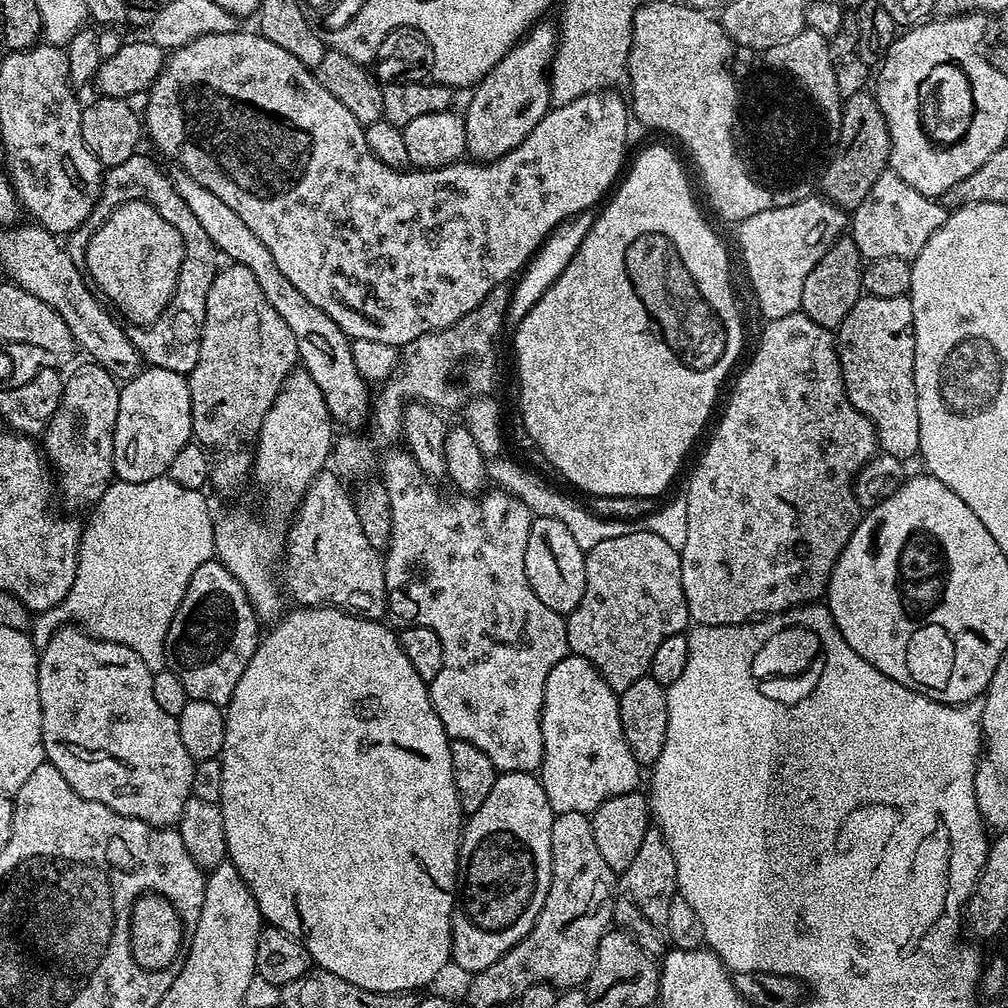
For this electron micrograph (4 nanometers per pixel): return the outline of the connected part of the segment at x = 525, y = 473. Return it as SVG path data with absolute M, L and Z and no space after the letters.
M525 466L520 472L514 472L510 476L510 484L504 487L503 491L511 493L518 498L532 512L533 517L558 518L558 522L566 525L566 530L570 530L574 542L585 553L591 548L598 546L606 538L622 538L622 534L634 534L635 532L649 532L658 534L668 545L675 548L686 546L687 519L686 502L682 498L676 498L669 502L665 508L660 508L657 512L652 512L649 516L644 516L641 520L603 520L600 516L592 516L588 508L583 508L572 496L563 496L560 492L555 492L546 481L540 476L532 473L532 468Z

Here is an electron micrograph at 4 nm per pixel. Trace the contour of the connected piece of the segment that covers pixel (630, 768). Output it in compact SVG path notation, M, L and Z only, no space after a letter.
M569 654L550 670L550 678L546 678L546 690L540 715L542 726L542 762L538 769L540 785L546 790L546 798L550 798L553 813L582 812L591 814L606 798L614 798L618 794L635 792L641 787L640 772L642 765L630 754L630 746L626 746L626 738L622 734L620 721L620 697L598 674L598 670L590 661L575 654Z

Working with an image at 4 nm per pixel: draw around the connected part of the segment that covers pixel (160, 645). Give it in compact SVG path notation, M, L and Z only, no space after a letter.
M167 475L150 482L116 480L112 483L104 499L91 509L92 517L88 524L86 520L80 533L74 586L70 586L70 594L59 606L51 608L49 612L41 612L33 619L30 629L33 644L46 645L61 626L75 622L89 636L130 646L130 650L134 650L134 654L146 662L153 674L165 671L168 662L168 623L174 618L192 575L200 564L213 559L216 548L214 515L208 509L208 500L204 495L203 491L181 488Z

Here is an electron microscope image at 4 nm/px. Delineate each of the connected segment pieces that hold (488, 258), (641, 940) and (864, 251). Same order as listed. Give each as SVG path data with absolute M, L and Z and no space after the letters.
M237 30L226 34L206 34L202 38L194 38L186 46L171 49L167 53L164 69L146 93L148 105L144 112L142 108L142 124L147 139L149 136L170 159L177 160L180 163L177 165L190 173L203 188L210 190L210 194L218 194L218 198L222 198L222 202L226 202L226 206L230 206L230 210L234 210L234 214L238 214L238 218L242 218L242 222L246 222L246 226L262 238L278 270L282 270L282 274L286 274L286 278L290 278L290 282L306 294L314 306L318 306L324 314L330 314L330 318L334 318L348 337L352 340L386 342L393 346L412 346L423 335L453 328L496 287L507 285L560 223L580 212L595 209L609 195L625 167L624 147L628 144L630 121L629 101L614 93L612 90L591 92L582 98L574 98L574 102L566 106L552 108L540 119L538 126L526 134L517 148L497 160L457 162L444 168L401 170L386 166L386 162L372 153L370 146L366 146L365 125L360 124L358 118L354 118L354 114L350 114L350 110L346 110L346 106L342 106L342 102L326 90L326 86L318 83L313 69L302 66L294 54L282 50L282 46L270 42L270 38L260 35L259 31Z
M649 827L642 838L642 846L638 846L638 854L634 854L634 862L630 862L630 866L626 866L626 870L619 873L612 902L612 915L615 923L636 939L638 946L653 958L659 957L670 948L668 919L670 902L678 894L677 882L678 870L674 854L670 854L670 846L665 842L659 828Z
M886 170L878 178L878 182L870 186L870 194L862 198L857 208L851 209L850 235L865 261L878 258L911 261L948 221L949 215L949 209L939 199L914 190L914 186L902 182L896 172Z

